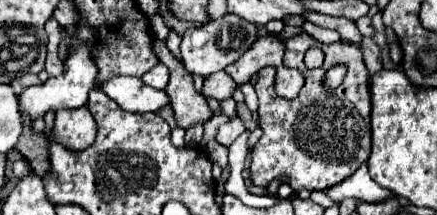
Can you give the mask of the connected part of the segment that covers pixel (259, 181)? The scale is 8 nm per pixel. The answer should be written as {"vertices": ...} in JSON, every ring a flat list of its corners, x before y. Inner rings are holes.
{"vertices":[[306,33,294,35,286,41,284,67,300,69,306,83,296,99,284,99,284,97,276,95,276,91,274,91,276,69,264,67,262,71,258,71,256,95,258,95,258,103,260,103,258,111,262,117,260,129,264,131,264,135,260,137,260,141,256,143,256,147,252,151,252,163,250,163,252,181,254,181,254,185,266,187,272,179,284,175,290,179,290,185,296,191,300,191,300,189,308,189,308,191,320,189,322,191,322,189,350,177,360,167,360,163,366,161,370,155,370,91,368,91,370,73,364,65,360,47,356,47,352,43,344,43,344,41,324,45],[310,47,318,47,326,53,324,65,320,69,306,69,306,65,304,65,304,53],[338,63,344,63,348,67,346,79,342,81,338,91,334,91,332,95,324,93,324,89,322,89,324,73],[328,99,338,99,338,105,332,109,334,115,322,117,320,111,322,109,326,111,324,101,328,101],[310,113,314,115,312,119,306,117]]}

